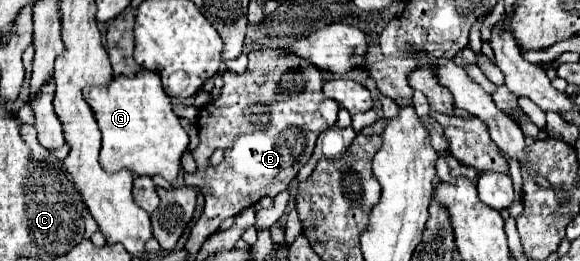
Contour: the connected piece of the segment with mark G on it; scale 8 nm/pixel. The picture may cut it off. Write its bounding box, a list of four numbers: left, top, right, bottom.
[83,70,189,182]

